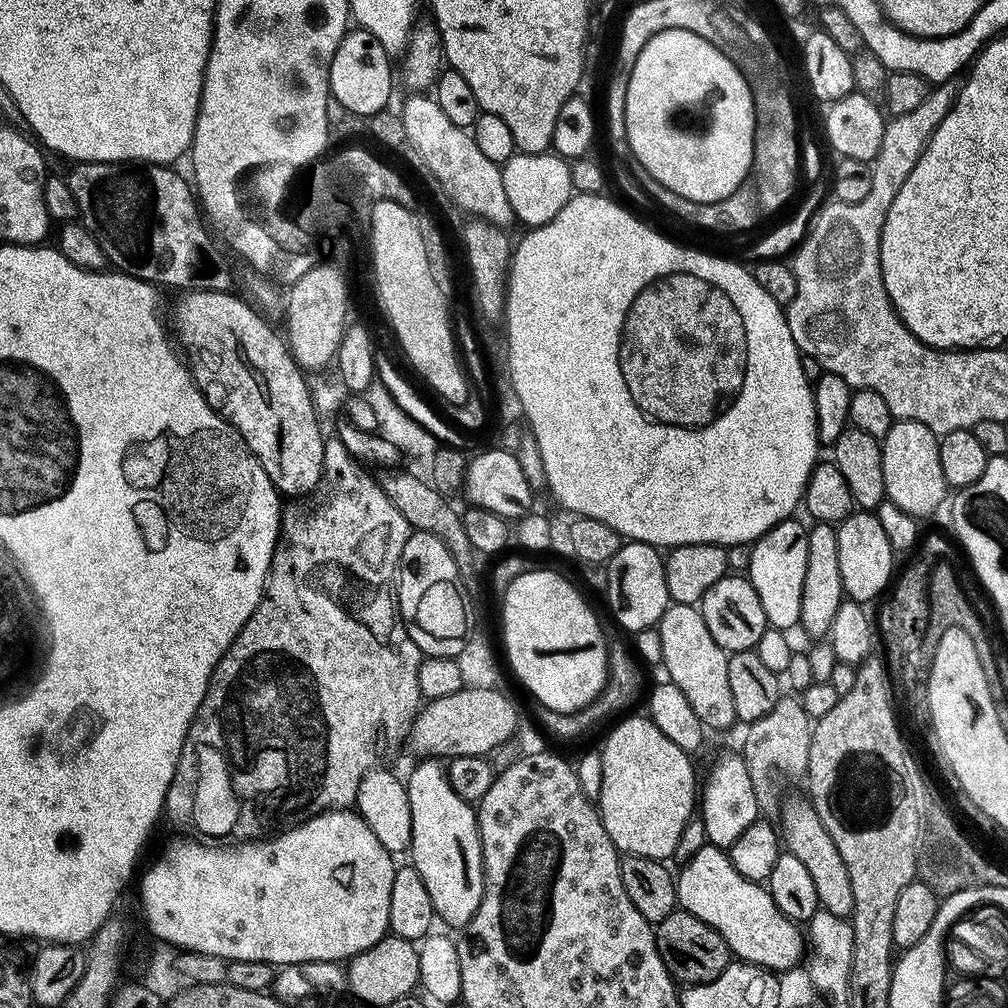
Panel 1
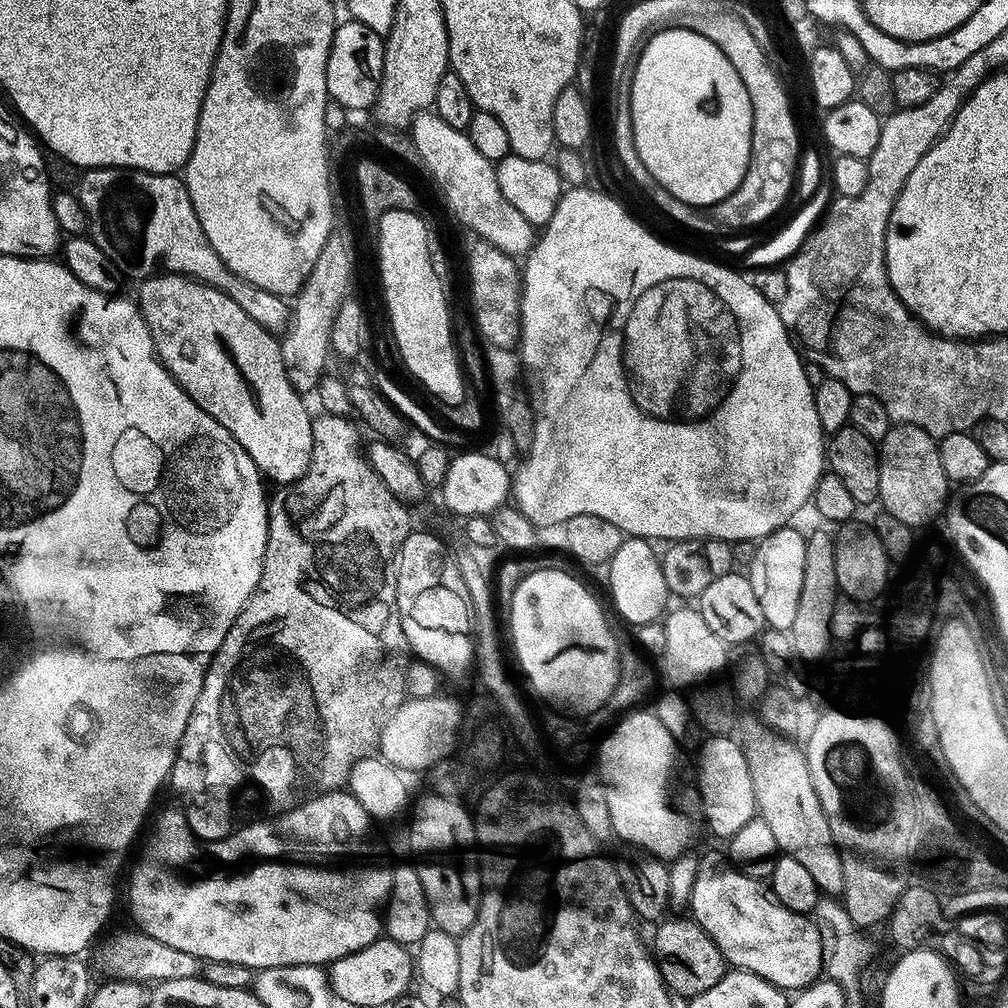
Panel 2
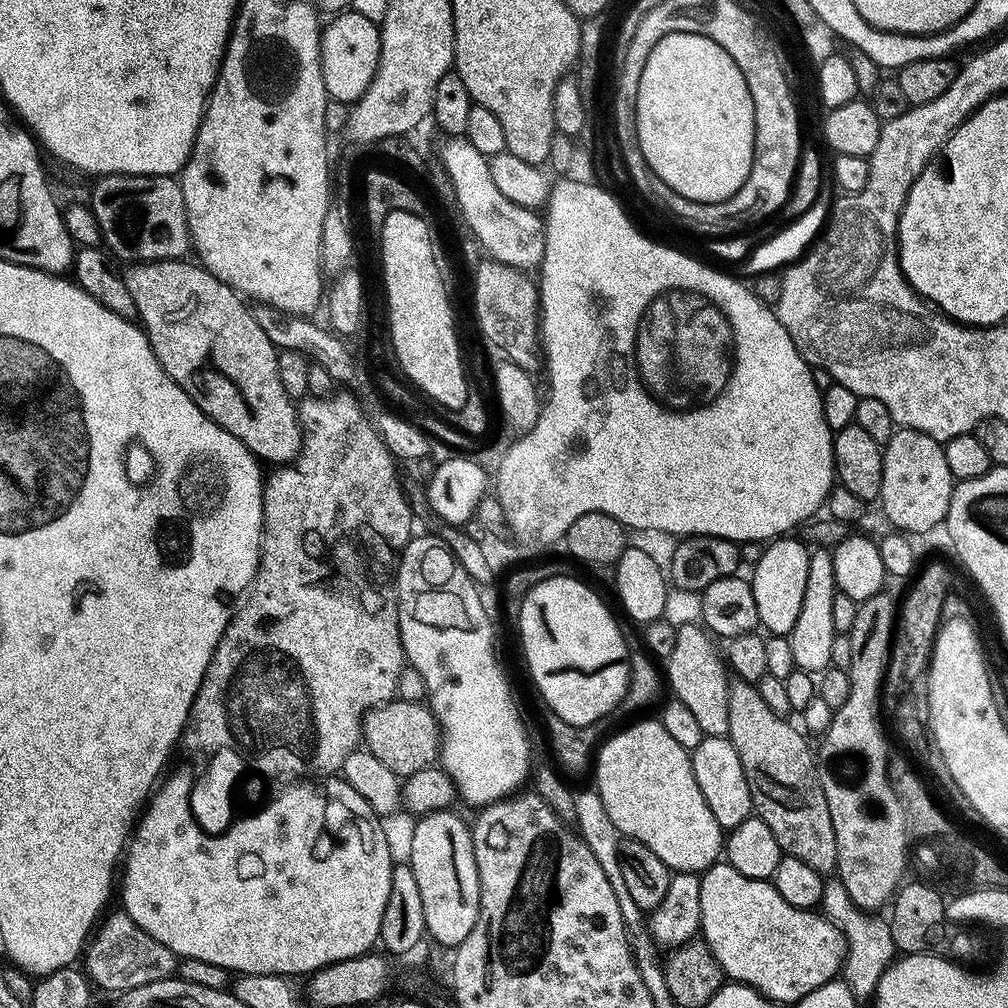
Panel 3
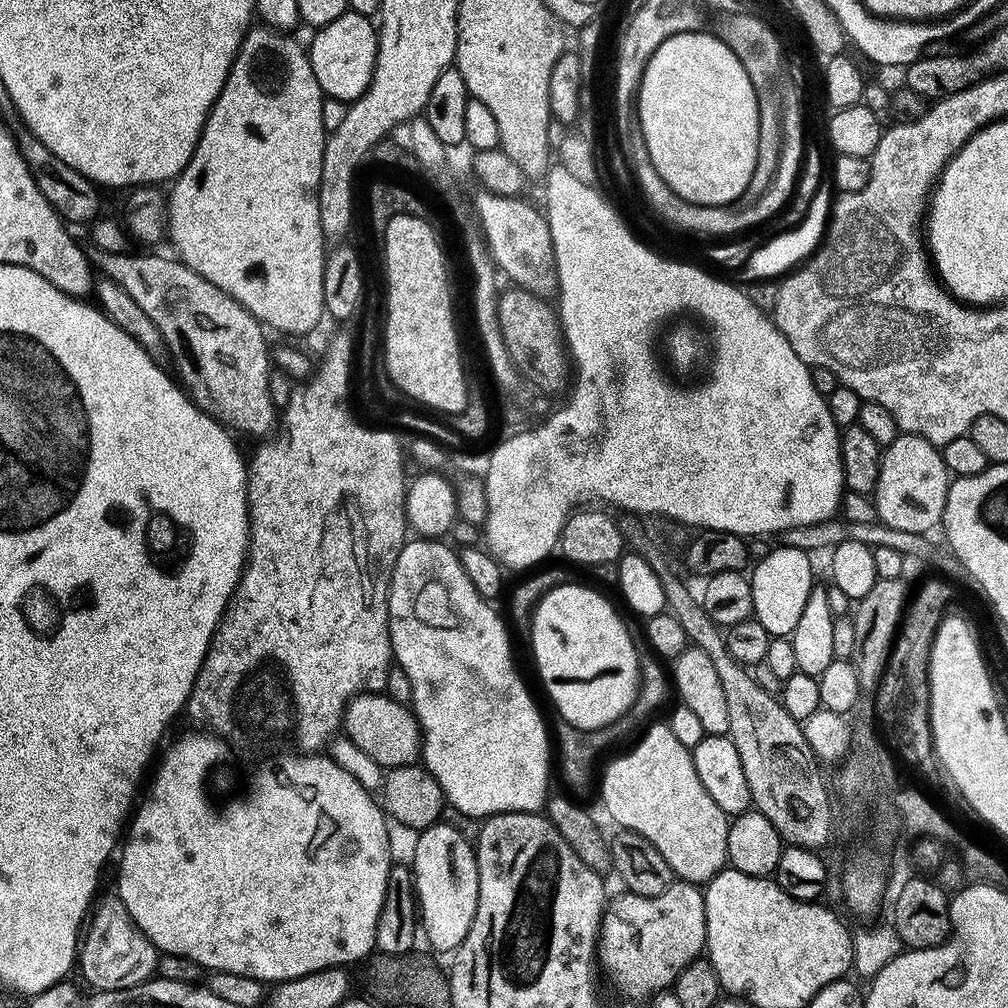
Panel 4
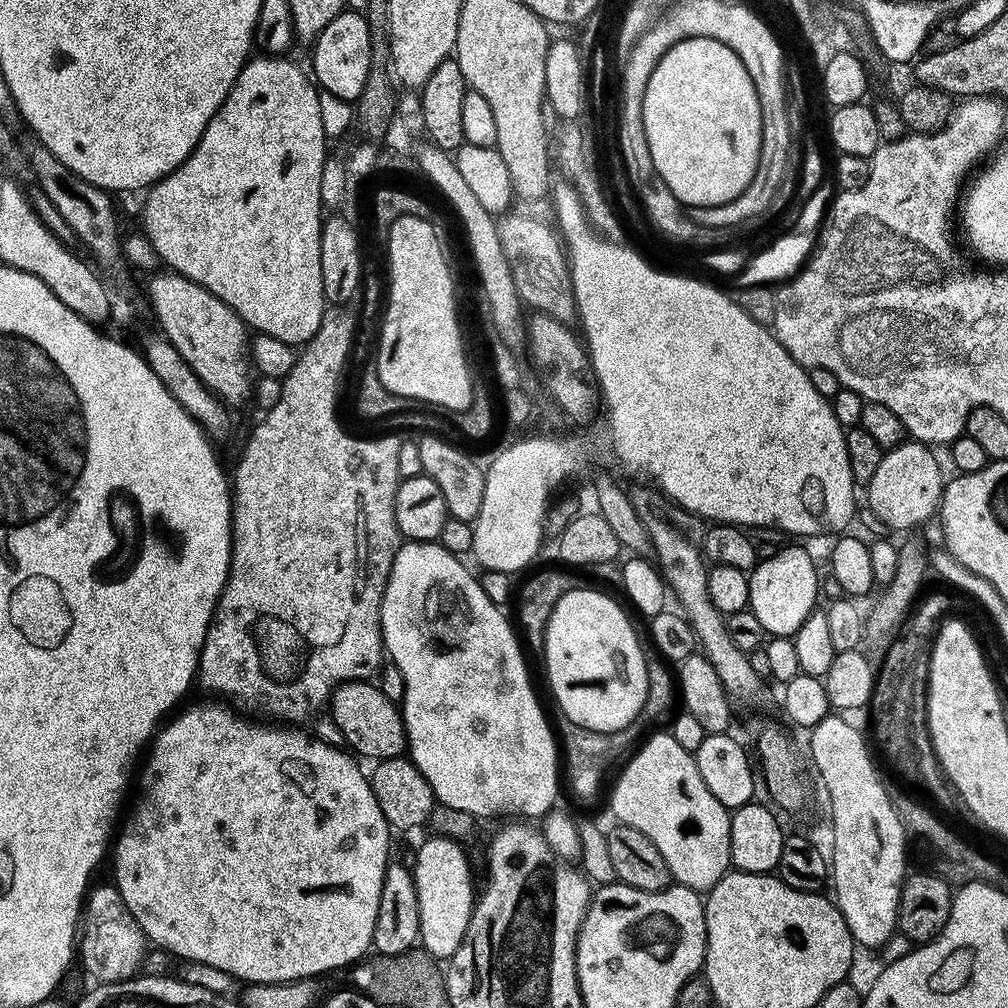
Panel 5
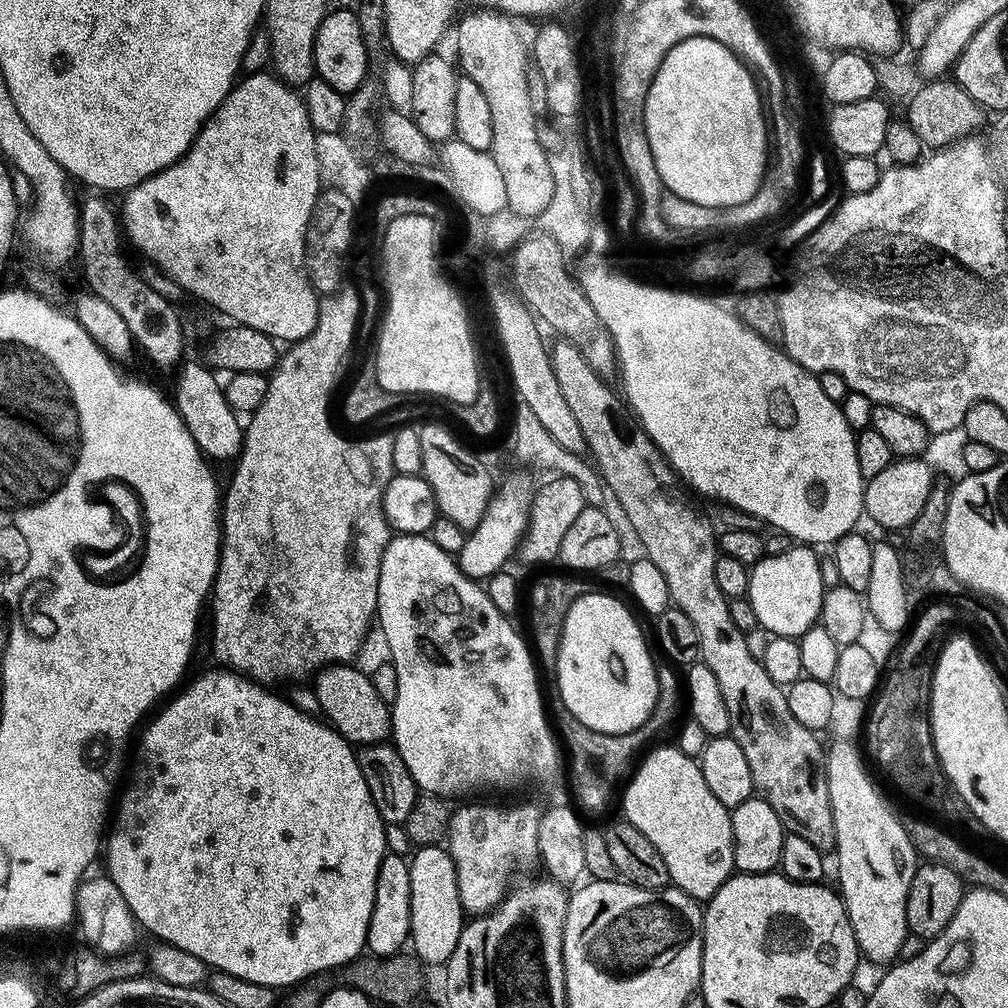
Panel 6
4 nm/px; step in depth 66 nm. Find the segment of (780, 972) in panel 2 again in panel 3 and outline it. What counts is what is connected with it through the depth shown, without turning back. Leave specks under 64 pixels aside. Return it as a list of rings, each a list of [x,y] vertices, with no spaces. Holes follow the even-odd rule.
[[[727,862],[713,864],[700,876],[700,926],[703,943],[708,945],[729,981],[749,984],[781,1005],[795,1005],[811,991],[837,979],[845,965],[844,933],[827,916],[791,905],[772,880],[746,878],[746,874],[738,874]]]

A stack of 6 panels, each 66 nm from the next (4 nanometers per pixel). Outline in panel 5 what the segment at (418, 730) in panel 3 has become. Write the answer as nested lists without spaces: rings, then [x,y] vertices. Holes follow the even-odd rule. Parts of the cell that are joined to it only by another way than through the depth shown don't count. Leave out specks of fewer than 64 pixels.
[[[348,680],[339,684],[330,697],[330,715],[345,738],[345,745],[357,757],[365,756],[368,762],[375,762],[405,755],[408,739],[404,733],[401,709],[397,701],[395,704],[382,689],[375,688],[372,682]]]

